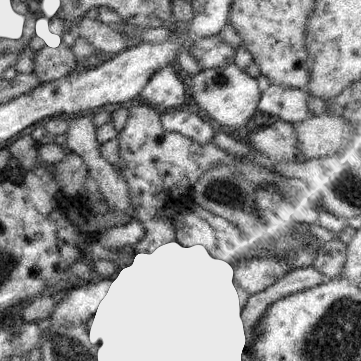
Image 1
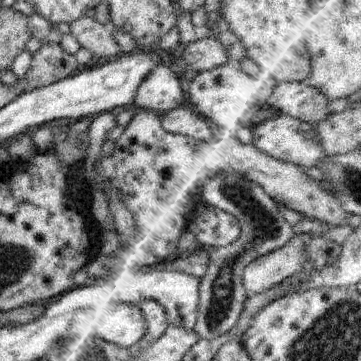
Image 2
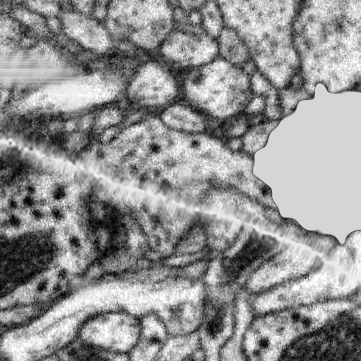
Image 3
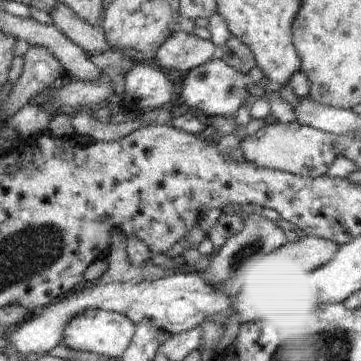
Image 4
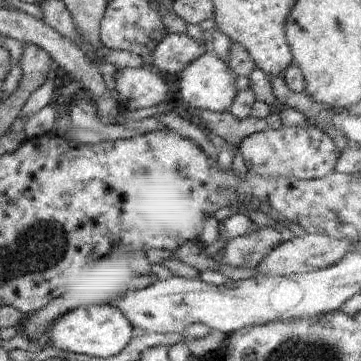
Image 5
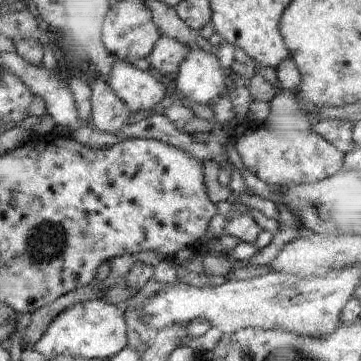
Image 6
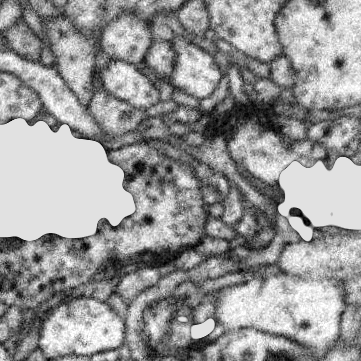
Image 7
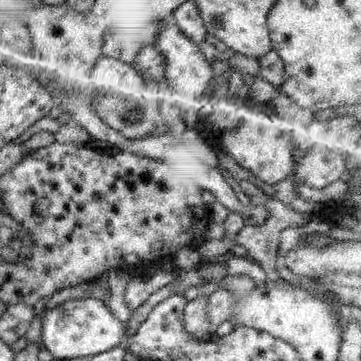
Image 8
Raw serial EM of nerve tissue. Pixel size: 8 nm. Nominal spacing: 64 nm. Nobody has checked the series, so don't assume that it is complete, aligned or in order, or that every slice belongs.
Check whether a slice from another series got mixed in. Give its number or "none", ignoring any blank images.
none

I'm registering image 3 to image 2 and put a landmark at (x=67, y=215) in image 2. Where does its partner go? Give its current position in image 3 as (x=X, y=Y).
(x=74, y=213)

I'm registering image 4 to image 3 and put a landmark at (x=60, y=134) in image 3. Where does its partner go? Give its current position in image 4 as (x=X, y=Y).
(x=64, y=135)

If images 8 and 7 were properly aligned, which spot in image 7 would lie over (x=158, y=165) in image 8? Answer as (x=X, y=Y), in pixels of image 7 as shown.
(x=153, y=164)

